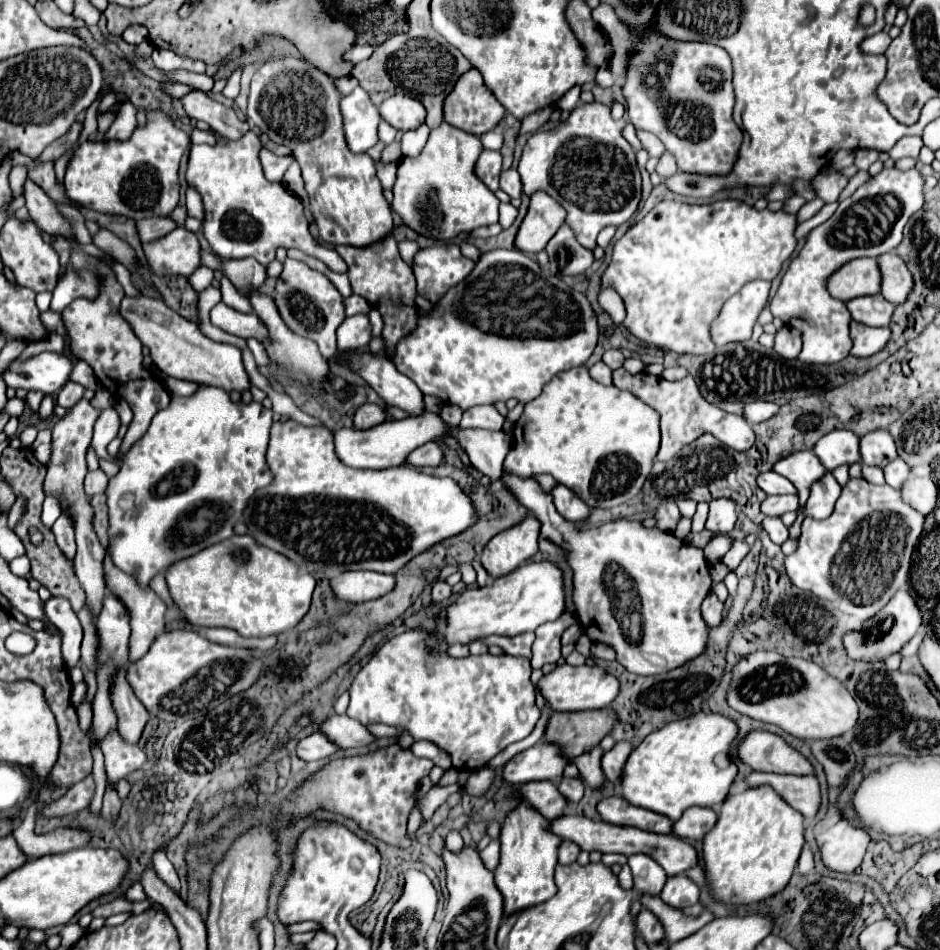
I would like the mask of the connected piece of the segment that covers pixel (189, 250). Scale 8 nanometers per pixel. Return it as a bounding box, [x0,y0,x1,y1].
[144,227,200,277]

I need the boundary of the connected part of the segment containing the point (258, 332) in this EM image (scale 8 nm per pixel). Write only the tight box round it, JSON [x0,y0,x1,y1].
[210,303,268,341]

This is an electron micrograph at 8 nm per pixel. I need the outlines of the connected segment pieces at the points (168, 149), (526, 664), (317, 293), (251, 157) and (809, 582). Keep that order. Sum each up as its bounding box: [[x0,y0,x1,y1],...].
[[66,111,190,219],[346,625,540,771],[274,257,346,341],[186,131,346,273],[786,479,924,621]]

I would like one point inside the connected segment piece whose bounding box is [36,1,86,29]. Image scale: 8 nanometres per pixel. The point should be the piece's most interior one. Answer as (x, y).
(49, 13)

